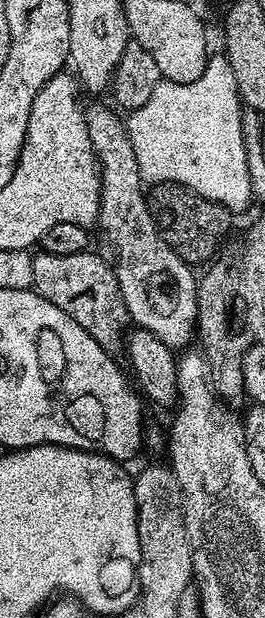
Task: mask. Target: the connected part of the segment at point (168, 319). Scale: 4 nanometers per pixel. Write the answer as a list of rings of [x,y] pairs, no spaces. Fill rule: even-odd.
[[[92,106],[84,110],[90,144],[100,165],[98,252],[114,272],[129,321],[137,328],[152,332],[173,350],[180,350],[191,338],[193,341],[197,329],[198,278],[193,267],[182,261],[157,226],[148,207],[138,159],[134,156],[125,123],[109,106]]]

